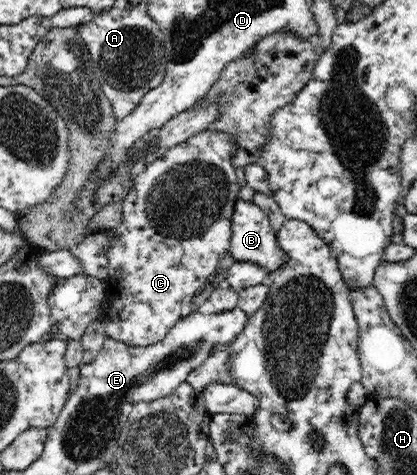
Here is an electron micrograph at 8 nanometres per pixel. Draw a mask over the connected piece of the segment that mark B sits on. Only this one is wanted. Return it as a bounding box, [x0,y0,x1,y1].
[230,199,288,274]

